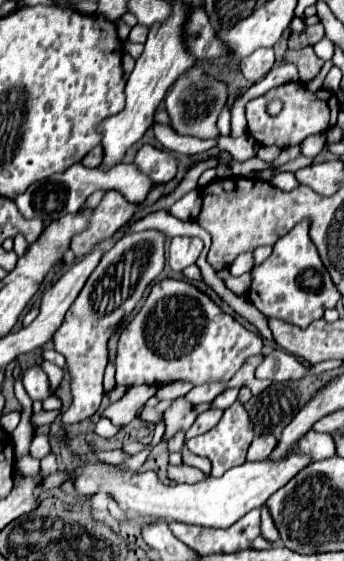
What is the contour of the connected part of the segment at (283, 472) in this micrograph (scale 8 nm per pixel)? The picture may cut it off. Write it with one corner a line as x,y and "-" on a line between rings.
59,423
51,425
51,435
61,439
61,459
67,465
67,471
73,473
75,489
81,495
95,495
99,491
109,493
127,513
131,515
149,515
153,519
165,519
165,521
179,521
179,523
193,523
201,527
229,527
237,519
241,519
251,509
263,507
265,501
281,489
297,471
305,469
311,459
305,457
299,451
291,451
283,459
277,461
253,461
243,463
239,467
231,467
223,477
207,477
193,485
163,485
153,471
147,473
135,473
127,475
123,469
111,467
107,463
89,463
85,459
75,457
69,447
63,443
65,433

